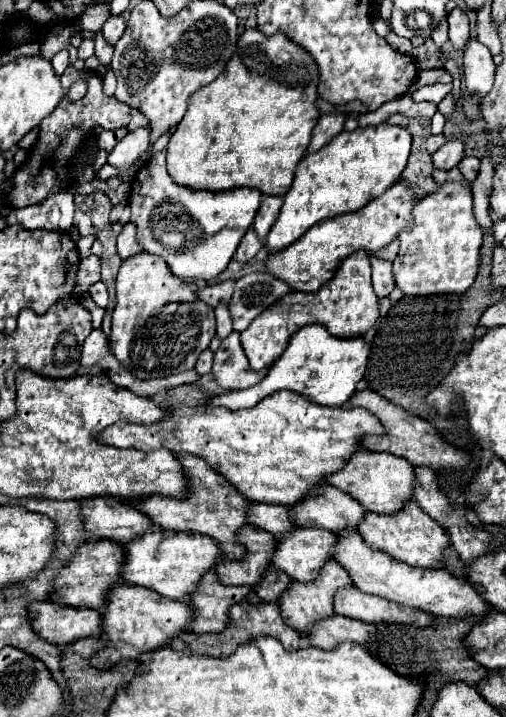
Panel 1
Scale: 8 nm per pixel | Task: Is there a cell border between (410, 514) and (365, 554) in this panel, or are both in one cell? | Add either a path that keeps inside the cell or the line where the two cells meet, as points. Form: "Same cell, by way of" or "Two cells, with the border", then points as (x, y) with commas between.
Two cells, with the border (357, 529), (369, 545), (385, 551), (387, 555), (397, 559), (397, 561), (402, 561), (416, 568), (441, 567)

